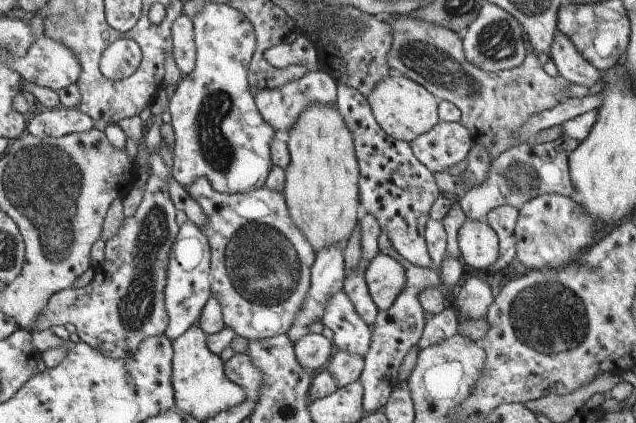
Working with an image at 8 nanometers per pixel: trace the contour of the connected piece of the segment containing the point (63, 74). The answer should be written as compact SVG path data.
M45 35L35 40L27 56L19 62L18 72L26 84L54 91L77 83L83 72L79 58L70 48Z

